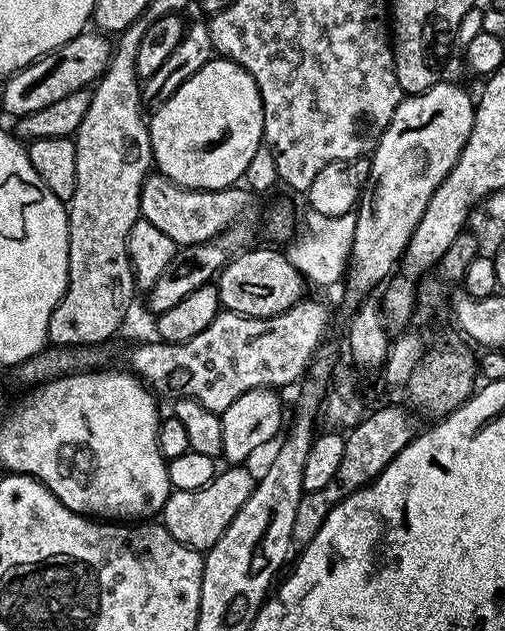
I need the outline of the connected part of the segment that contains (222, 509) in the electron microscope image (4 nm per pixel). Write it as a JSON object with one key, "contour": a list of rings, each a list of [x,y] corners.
{"contour":[[[226,467],[219,472],[206,486],[198,490],[174,489],[164,503],[160,514],[160,523],[180,543],[188,547],[205,551],[214,546],[216,539],[228,531],[228,523],[236,519],[236,511],[248,503],[256,484],[255,474],[250,474],[246,467]]]}

